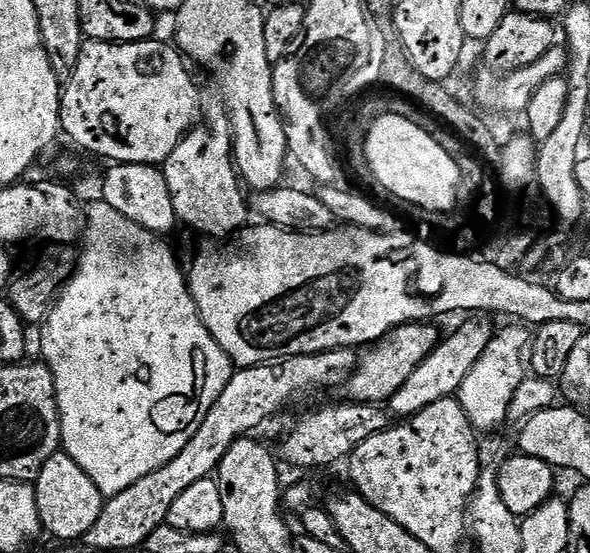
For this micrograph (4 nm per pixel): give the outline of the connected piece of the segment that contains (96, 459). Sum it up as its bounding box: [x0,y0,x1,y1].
[42,200,232,496]

